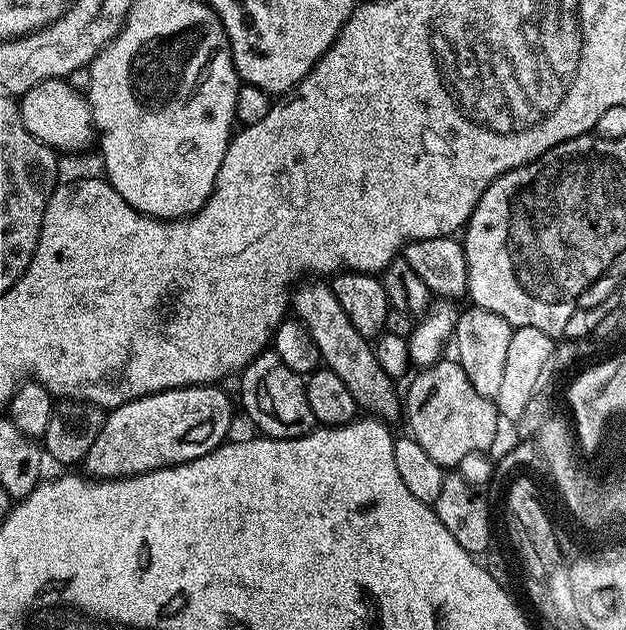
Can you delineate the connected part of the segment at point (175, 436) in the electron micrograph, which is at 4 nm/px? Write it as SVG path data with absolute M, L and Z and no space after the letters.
M221 385L176 387L112 408L105 416L103 429L99 429L99 437L95 437L95 445L91 445L85 455L84 474L98 481L127 479L130 475L147 475L164 467L178 467L180 463L211 453L230 438L229 430L233 427L233 403L223 388Z

